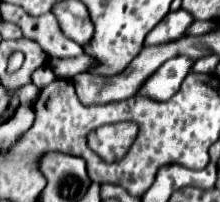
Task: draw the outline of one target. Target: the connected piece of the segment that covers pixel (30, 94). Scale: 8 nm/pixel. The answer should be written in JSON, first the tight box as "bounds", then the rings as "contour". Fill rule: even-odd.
{"bounds":[16,83,39,104],"contour":[[[33,83],[25,85],[23,88],[19,88],[16,90],[17,95],[22,94],[22,102],[27,102],[27,104],[34,104],[38,95],[39,95],[39,88],[36,87]]]}

